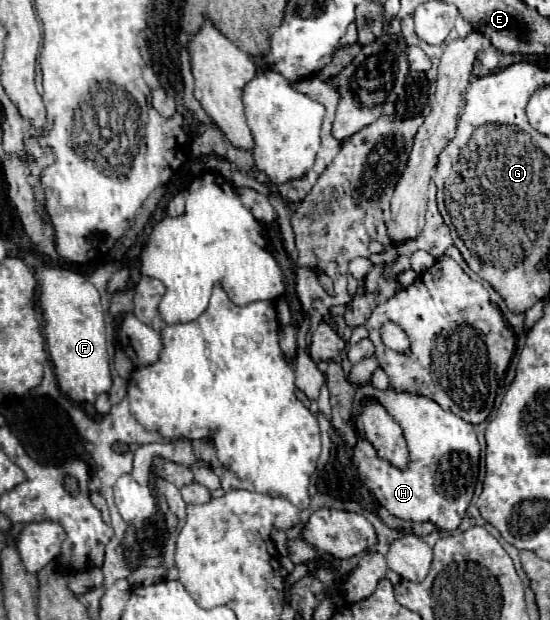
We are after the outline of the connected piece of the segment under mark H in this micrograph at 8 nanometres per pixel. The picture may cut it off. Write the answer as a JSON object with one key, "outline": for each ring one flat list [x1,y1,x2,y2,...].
{"outline":[[371,384,357,390,355,400,353,400,353,416,361,412,361,408,363,408,363,404,367,400,379,400,387,408,387,412,403,428,403,434,405,434,405,440,407,440,407,446,409,446,409,466,407,466,407,470,399,470,399,468,391,466,389,462,381,460,377,456,375,448,367,440,357,442,355,454,353,454,353,464,357,466,359,478,369,488,371,496,377,498,381,506,385,506,393,516,397,516,401,520,411,520,411,522,429,520,441,530,455,530,461,524,461,518,465,516,465,510,467,510,467,506,469,506,469,502,473,498,473,490,475,490,475,482,477,482,477,474,479,474,481,446,477,442,473,426,469,422,463,422,463,418,459,418,457,414,451,414,451,412,443,410,437,402,433,402,427,396,409,394,409,392,397,394,391,388,381,392,381,390,373,388]]}

